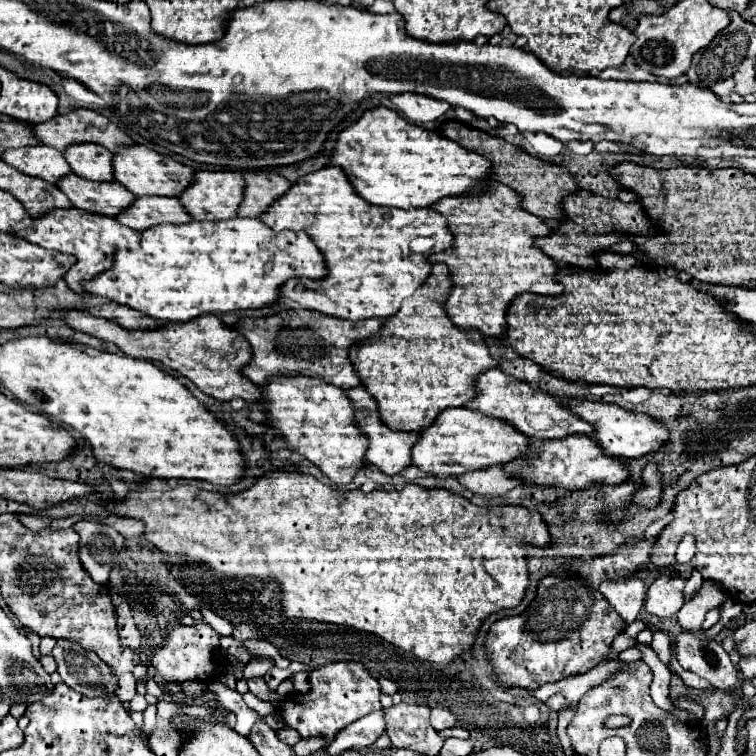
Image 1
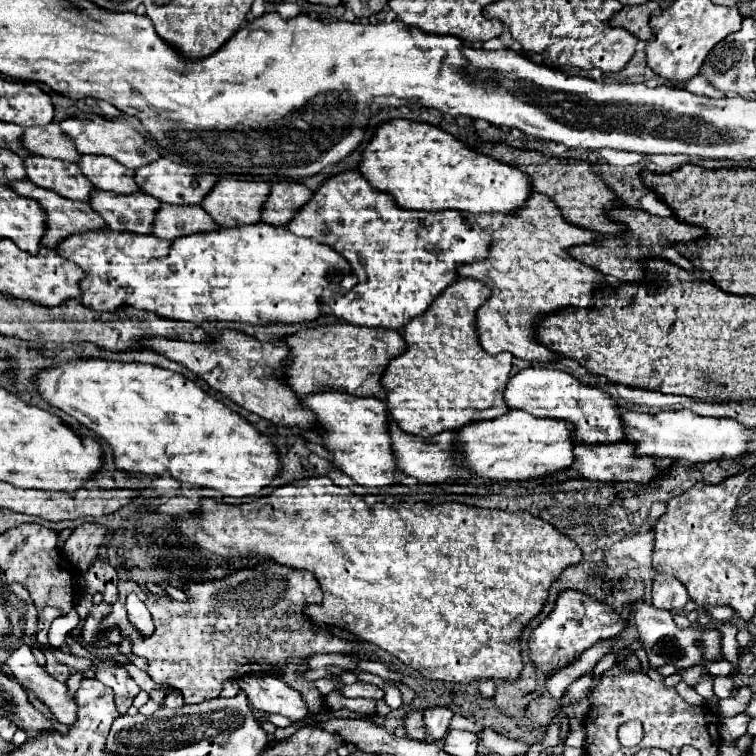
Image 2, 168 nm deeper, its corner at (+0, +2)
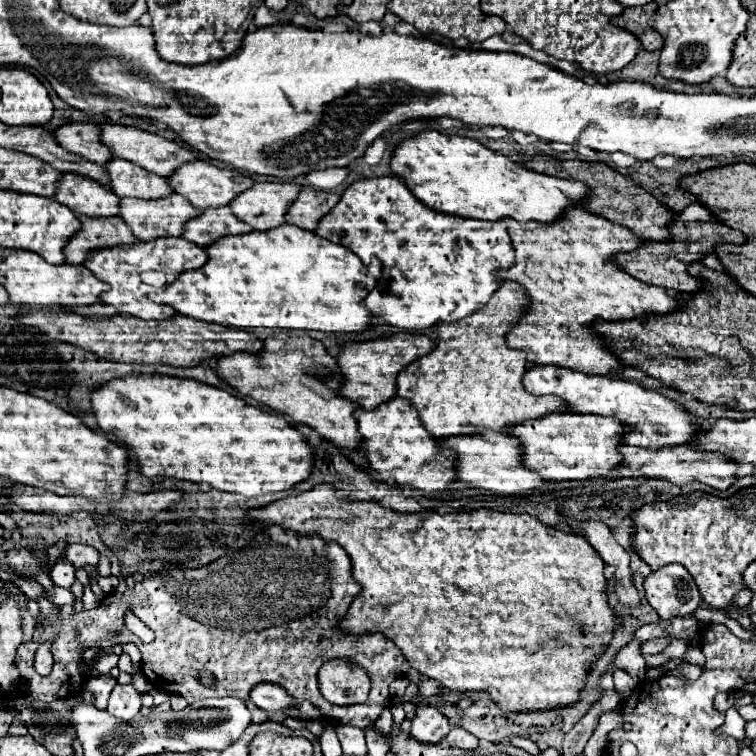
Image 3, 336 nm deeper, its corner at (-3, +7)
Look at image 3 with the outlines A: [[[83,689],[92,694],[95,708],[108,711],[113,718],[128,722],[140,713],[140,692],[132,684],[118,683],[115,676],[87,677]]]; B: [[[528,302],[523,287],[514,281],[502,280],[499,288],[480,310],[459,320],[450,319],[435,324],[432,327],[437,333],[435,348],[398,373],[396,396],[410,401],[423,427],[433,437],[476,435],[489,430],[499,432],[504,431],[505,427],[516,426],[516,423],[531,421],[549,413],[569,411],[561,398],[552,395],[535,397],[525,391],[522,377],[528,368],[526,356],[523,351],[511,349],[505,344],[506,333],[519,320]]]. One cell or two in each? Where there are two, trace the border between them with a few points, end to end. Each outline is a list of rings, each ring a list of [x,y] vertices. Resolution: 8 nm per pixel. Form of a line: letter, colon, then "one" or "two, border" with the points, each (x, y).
A: two, border (117, 681), (108, 696), (106, 709)
B: one

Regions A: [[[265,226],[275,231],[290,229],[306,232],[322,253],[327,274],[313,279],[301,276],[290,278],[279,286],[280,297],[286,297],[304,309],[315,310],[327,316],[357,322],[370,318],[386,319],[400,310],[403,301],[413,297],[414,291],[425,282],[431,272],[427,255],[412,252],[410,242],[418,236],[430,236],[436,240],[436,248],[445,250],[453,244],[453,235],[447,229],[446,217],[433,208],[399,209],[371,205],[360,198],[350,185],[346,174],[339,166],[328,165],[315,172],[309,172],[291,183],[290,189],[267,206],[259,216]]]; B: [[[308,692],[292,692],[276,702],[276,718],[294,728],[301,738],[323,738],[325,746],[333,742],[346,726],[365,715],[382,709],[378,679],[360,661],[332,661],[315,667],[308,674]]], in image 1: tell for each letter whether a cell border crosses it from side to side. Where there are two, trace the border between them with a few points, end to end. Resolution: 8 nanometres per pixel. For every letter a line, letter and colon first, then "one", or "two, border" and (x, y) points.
A: one
B: one

